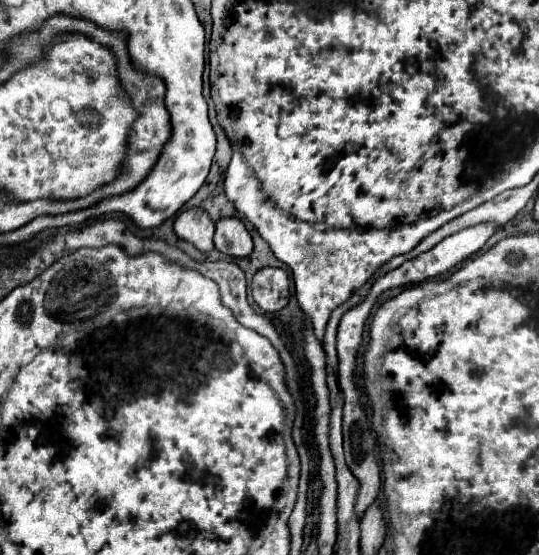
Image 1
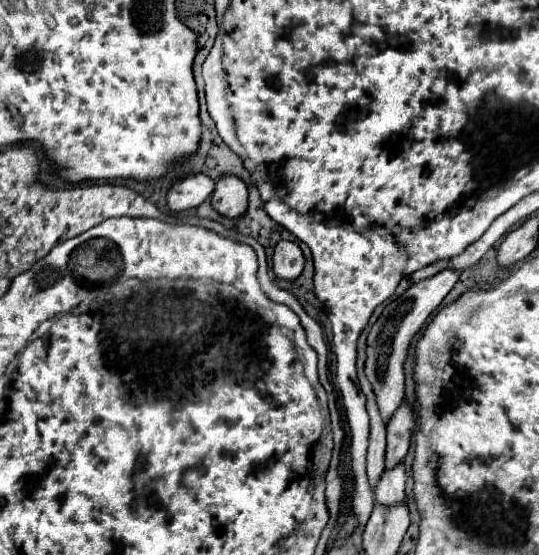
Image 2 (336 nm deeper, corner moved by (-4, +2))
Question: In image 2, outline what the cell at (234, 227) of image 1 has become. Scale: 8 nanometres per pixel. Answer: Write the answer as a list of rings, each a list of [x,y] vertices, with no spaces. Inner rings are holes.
[[[223,175],[215,181],[211,205],[225,217],[239,217],[247,211],[247,185],[235,175]]]

